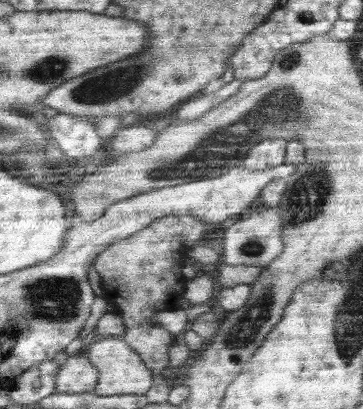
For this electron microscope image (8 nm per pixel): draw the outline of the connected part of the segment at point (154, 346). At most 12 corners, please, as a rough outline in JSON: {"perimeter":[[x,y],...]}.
{"perimeter":[[199,216],[159,217],[95,259],[122,337],[160,378],[174,333],[150,321],[179,309]]}

